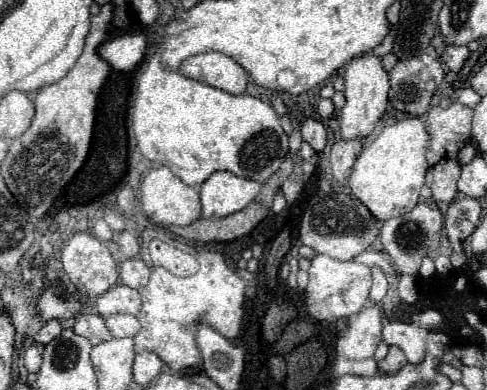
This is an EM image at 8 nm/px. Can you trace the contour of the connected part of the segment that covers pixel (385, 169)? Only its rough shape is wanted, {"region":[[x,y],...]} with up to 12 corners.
{"region":[[407,117],[365,145],[351,193],[379,221],[409,213],[427,129]]}

